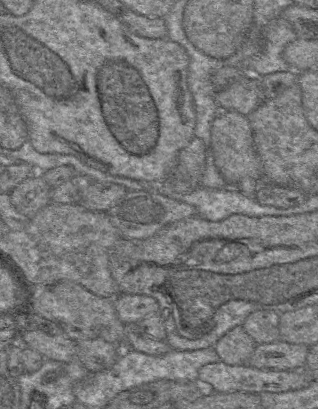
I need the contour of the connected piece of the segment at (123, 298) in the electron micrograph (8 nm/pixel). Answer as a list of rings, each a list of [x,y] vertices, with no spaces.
[[[118,294],[113,298],[113,303],[123,324],[136,324],[146,317],[159,314],[157,301],[145,295]]]

